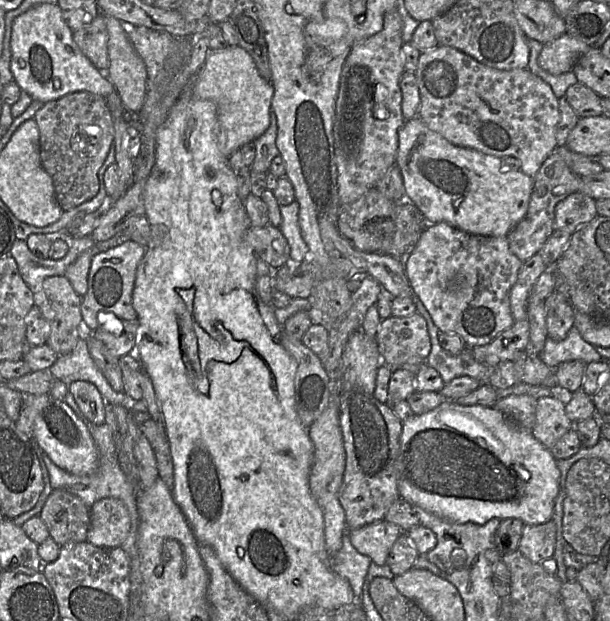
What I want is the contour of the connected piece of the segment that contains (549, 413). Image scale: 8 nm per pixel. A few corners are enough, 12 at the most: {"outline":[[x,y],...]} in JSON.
{"outline":[[557,397],[538,398],[531,434],[549,450],[574,427]]}

